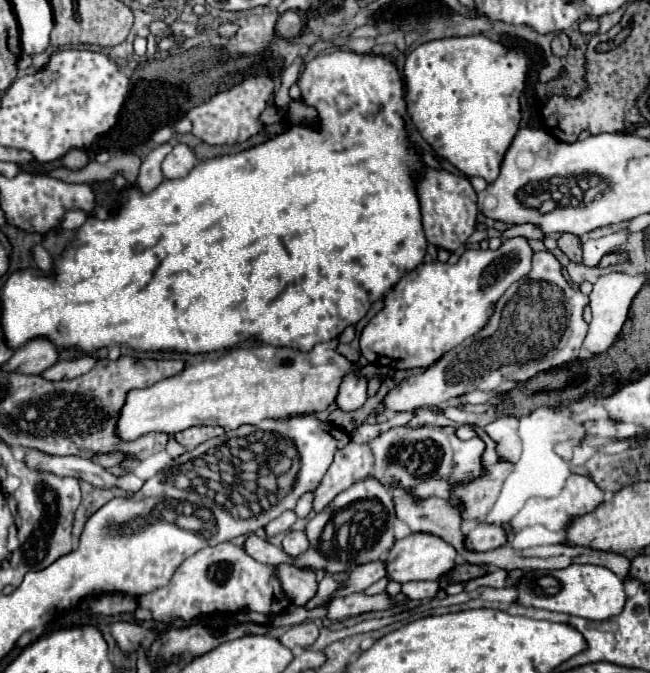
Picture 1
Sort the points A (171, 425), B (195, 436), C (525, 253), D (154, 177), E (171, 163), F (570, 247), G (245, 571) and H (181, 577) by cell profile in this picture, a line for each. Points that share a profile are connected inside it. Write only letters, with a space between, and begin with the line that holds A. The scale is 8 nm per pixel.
A
B
C
D
E
F
G H

